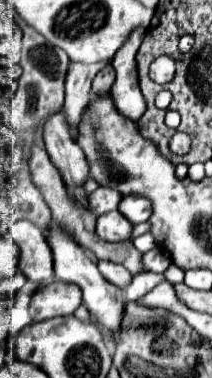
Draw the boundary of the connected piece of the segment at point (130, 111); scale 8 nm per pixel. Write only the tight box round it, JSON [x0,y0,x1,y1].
[110,27,146,121]

